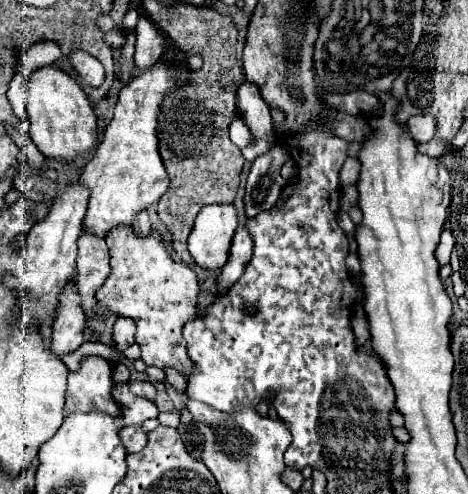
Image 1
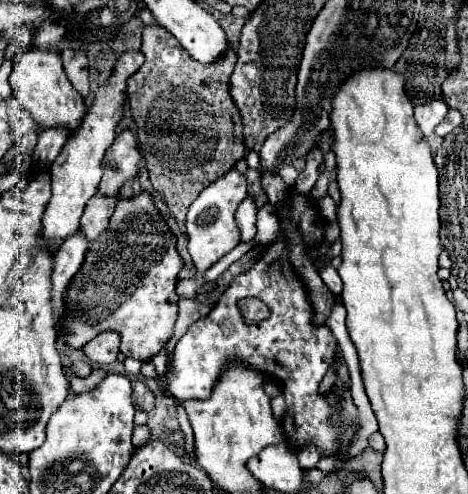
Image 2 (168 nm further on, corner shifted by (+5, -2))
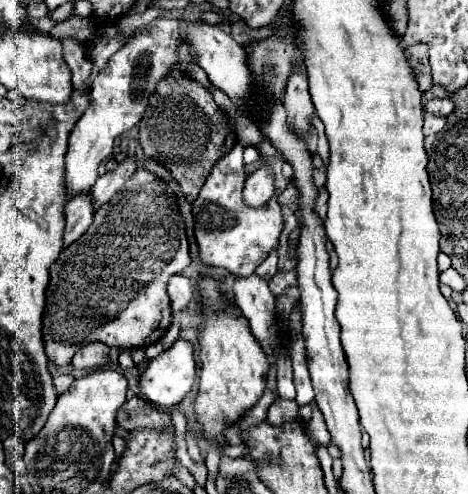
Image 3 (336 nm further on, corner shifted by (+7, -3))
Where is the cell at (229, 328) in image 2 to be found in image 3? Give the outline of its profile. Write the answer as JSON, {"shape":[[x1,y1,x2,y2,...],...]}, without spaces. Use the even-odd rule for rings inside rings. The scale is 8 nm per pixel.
{"shape":[[177,340,169,350,161,352,157,358,153,358,141,380,139,380,139,388,141,388,141,394,151,400,153,404,161,406,161,408,171,408,171,406,177,406,191,390,193,386,193,380,195,380,195,370,197,370,197,364,195,364,195,348,189,340]]}

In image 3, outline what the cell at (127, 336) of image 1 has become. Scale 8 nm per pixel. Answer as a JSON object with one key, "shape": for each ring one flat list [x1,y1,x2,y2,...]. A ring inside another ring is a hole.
{"shape":[[93,342,75,354,71,364,75,368,99,368,107,364,107,360,109,360,109,348,101,342]]}

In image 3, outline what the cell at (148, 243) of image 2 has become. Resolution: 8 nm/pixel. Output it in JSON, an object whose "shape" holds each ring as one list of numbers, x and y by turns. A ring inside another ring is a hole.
{"shape":[[137,168,137,172,125,182,125,188,117,196,113,196,113,200,109,200,109,204,103,204,95,212,95,220,89,226,89,232,85,232,85,236,81,236,81,240,77,240,77,244,71,244,67,250,63,250,51,268,51,280,49,280,49,288,47,288,47,306,45,306,45,316,43,316,43,340,45,340,45,350,47,350,49,360,59,366,65,366,71,362,73,354,79,348,83,348,87,342,103,342,103,344,107,344,111,348,119,348,119,350,147,348,147,346,159,342,163,338,163,334,167,332,167,328,171,326,171,318,173,318,171,302,169,302,169,294,167,294,167,282,173,274,183,272,183,268,187,268,189,264,191,264,191,258,189,258,189,244,187,244,187,236,185,236,185,224,179,214,173,190,167,188,151,172]]}

